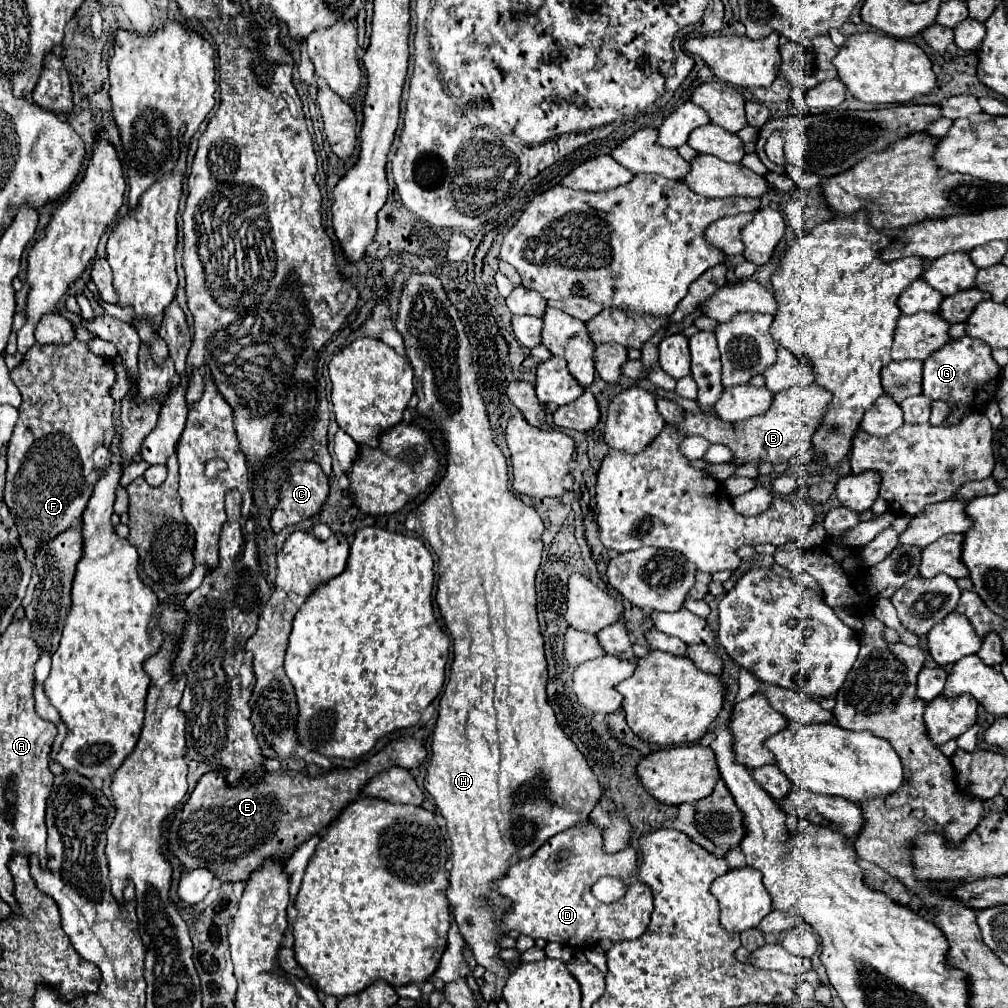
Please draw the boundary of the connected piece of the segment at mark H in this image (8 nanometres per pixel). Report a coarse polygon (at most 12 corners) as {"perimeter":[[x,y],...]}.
{"perimeter":[[457,307],[395,329],[445,475],[405,521],[453,639],[425,789],[485,1003],[489,883],[601,789],[547,703],[543,521],[507,487]]}

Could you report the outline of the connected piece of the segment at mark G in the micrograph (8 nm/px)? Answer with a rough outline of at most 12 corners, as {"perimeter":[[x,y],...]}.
{"perimeter":[[971,337],[923,361],[923,393],[955,405],[947,423],[981,411],[1001,367]]}

